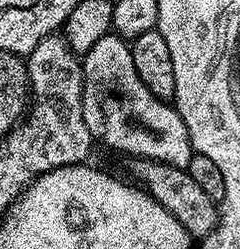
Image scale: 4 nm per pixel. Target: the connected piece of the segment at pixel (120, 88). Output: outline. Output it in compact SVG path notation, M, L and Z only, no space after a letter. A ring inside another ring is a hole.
M110 33L84 55L83 121L87 121L87 129L100 146L102 143L113 151L122 151L125 157L154 159L172 167L188 168L195 152L189 144L187 125L183 125L183 117L179 117L172 102L155 97L139 81L129 49L126 40Z

